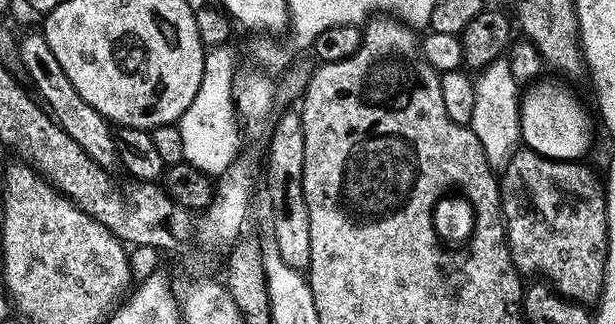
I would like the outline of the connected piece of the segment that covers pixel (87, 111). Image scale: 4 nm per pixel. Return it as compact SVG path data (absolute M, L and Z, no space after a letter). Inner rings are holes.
M41 31L26 35L18 42L18 55L20 62L29 78L38 90L37 95L47 104L49 111L55 116L58 124L65 130L78 146L85 150L90 158L101 168L112 170L117 167L120 160L117 139L112 136L113 129L109 121L92 106L85 102L80 94L76 93L75 86L61 69L60 62L48 46L48 42Z

